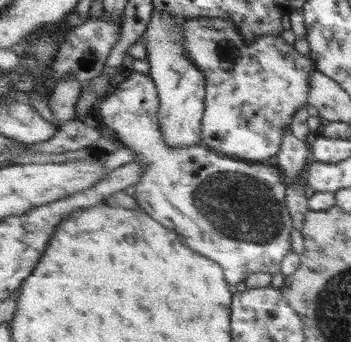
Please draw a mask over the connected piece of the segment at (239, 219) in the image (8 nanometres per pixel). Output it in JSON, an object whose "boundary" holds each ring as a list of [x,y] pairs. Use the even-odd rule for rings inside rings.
{"boundary":[[[129,71],[129,77],[123,83],[117,83],[109,93],[107,101],[95,107],[95,119],[105,129],[113,129],[117,135],[117,143],[123,147],[133,149],[135,161],[143,165],[141,183],[135,185],[135,197],[143,205],[145,213],[149,213],[155,221],[161,221],[169,227],[175,235],[187,237],[193,251],[221,263],[225,269],[225,277],[231,287],[237,283],[245,283],[251,273],[263,271],[275,275],[283,271],[283,261],[293,249],[291,233],[295,229],[293,215],[289,211],[287,193],[289,187],[281,183],[279,171],[269,163],[253,163],[253,161],[239,161],[229,159],[223,153],[211,151],[205,145],[195,145],[189,149],[173,149],[165,145],[163,133],[159,129],[159,113],[161,113],[161,99],[157,91],[157,83],[151,73],[143,75],[137,71]]]}

